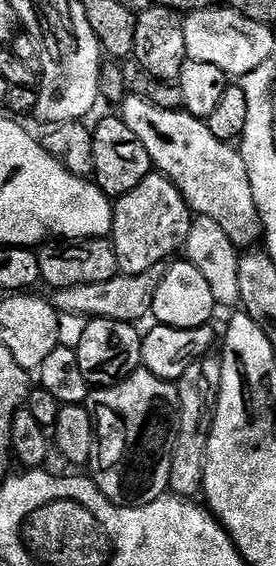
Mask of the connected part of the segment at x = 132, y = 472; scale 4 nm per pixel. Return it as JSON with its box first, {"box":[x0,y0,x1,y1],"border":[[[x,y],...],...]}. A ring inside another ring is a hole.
{"box":[87,368,181,505],"border":[[[145,368],[136,369],[117,385],[97,387],[87,402],[93,427],[97,430],[97,444],[91,462],[91,480],[113,505],[146,505],[166,496],[171,475],[171,459],[177,446],[177,430],[181,427],[181,404],[176,384],[151,375]]]}

